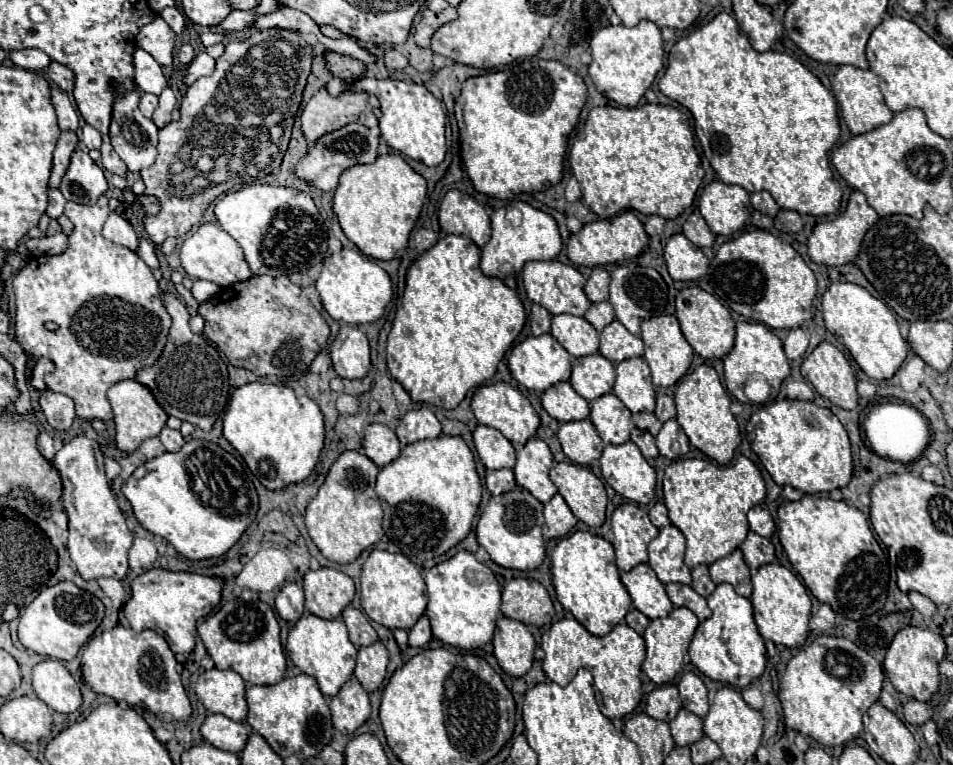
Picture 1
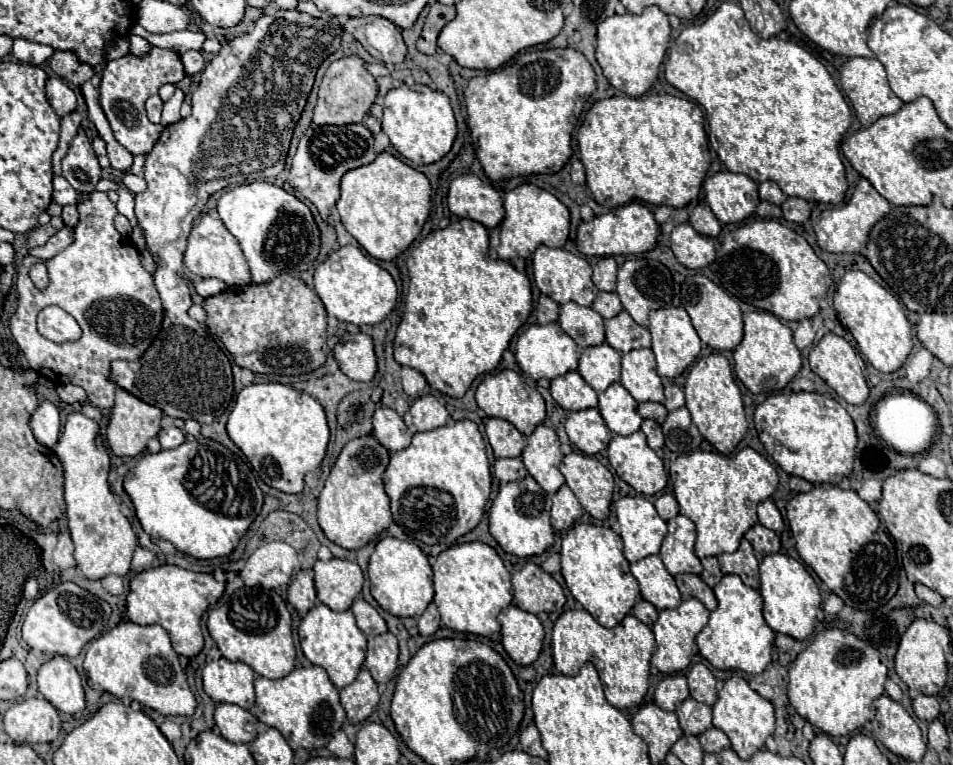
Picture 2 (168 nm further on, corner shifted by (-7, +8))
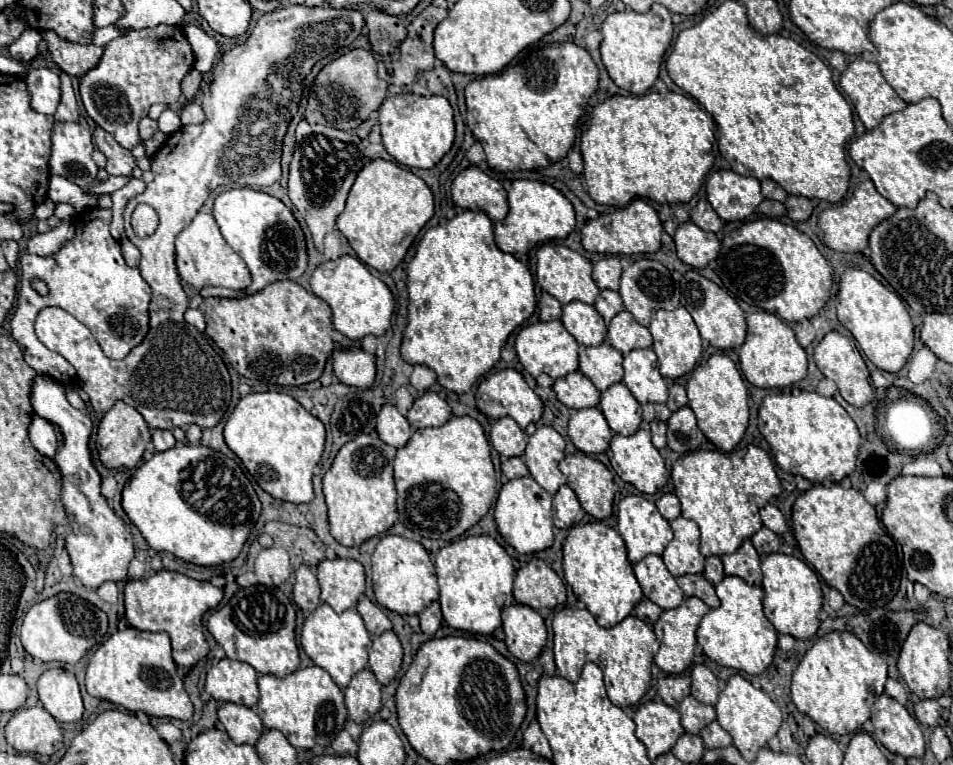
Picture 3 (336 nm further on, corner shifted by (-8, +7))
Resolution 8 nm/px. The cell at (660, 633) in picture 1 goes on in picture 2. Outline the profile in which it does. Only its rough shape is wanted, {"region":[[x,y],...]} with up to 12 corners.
{"region":[[696,598],[662,610],[652,666],[686,670],[710,612]]}

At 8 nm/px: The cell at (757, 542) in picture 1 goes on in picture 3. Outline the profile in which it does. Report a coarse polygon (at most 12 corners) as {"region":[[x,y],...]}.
{"region":[[767,527],[753,537],[759,555],[779,551],[781,537]]}

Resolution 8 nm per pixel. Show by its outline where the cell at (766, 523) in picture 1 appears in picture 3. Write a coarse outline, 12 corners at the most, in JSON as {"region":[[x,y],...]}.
{"region":[[767,503],[761,511],[763,525],[777,535],[787,531],[783,513]]}

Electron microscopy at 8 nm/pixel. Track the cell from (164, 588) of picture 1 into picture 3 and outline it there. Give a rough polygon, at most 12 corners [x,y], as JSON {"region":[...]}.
{"region":[[161,569],[125,585],[125,617],[165,631],[177,665],[209,651],[203,615],[223,599],[211,581]]}

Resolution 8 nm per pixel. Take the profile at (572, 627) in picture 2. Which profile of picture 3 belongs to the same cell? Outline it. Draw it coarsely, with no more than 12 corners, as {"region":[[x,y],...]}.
{"region":[[589,611],[553,618],[557,671],[601,667],[613,705],[649,689],[659,641],[635,615],[603,629]]}

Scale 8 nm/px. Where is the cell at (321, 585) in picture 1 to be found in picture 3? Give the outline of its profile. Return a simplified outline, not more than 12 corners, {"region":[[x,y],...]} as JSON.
{"region":[[353,559],[317,565],[321,601],[337,613],[357,605],[365,571]]}

